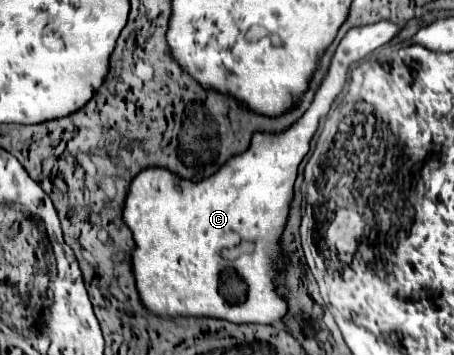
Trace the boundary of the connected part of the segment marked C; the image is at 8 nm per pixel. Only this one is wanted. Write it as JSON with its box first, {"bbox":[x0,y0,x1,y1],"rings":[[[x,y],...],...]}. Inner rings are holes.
{"bbox":[124,21,404,325],"rings":[[[380,21],[380,23],[374,23],[374,25],[366,25],[366,27],[358,27],[358,29],[350,29],[346,33],[346,37],[340,41],[334,57],[332,57],[332,65],[330,65],[330,71],[326,75],[326,79],[322,81],[320,89],[316,91],[316,97],[314,97],[314,103],[310,105],[310,109],[302,115],[300,121],[296,121],[288,131],[280,133],[280,135],[262,135],[262,133],[256,133],[252,137],[252,143],[250,143],[250,149],[246,153],[240,153],[238,157],[232,157],[226,165],[222,165],[222,169],[218,169],[218,173],[214,173],[214,177],[208,177],[206,181],[200,181],[200,183],[190,183],[190,181],[178,181],[178,177],[174,177],[174,173],[166,171],[166,169],[144,169],[142,173],[138,173],[138,177],[134,179],[134,185],[130,185],[130,197],[126,199],[126,209],[124,209],[124,217],[126,217],[126,225],[132,229],[134,233],[134,241],[136,241],[136,251],[132,253],[132,265],[134,265],[134,275],[136,275],[136,287],[140,291],[140,297],[142,297],[142,303],[156,315],[160,317],[168,317],[168,315],[194,315],[194,317],[222,317],[226,321],[234,321],[234,323],[264,323],[264,325],[270,325],[270,323],[276,323],[280,319],[286,317],[288,313],[288,303],[284,299],[282,293],[278,293],[278,287],[280,287],[280,277],[288,273],[288,267],[290,267],[290,257],[286,255],[286,251],[282,249],[280,245],[280,239],[282,239],[282,229],[286,229],[286,223],[288,223],[288,215],[290,215],[290,205],[294,201],[294,183],[296,183],[296,177],[298,177],[298,165],[300,161],[304,159],[304,155],[308,153],[310,149],[310,141],[318,129],[318,121],[330,111],[334,99],[342,93],[342,87],[344,87],[344,79],[346,79],[346,73],[348,73],[348,67],[360,59],[364,59],[368,53],[372,53],[374,49],[390,43],[394,37],[400,35],[400,31],[404,29],[404,25],[398,25],[398,23],[392,23],[392,21]]]}

